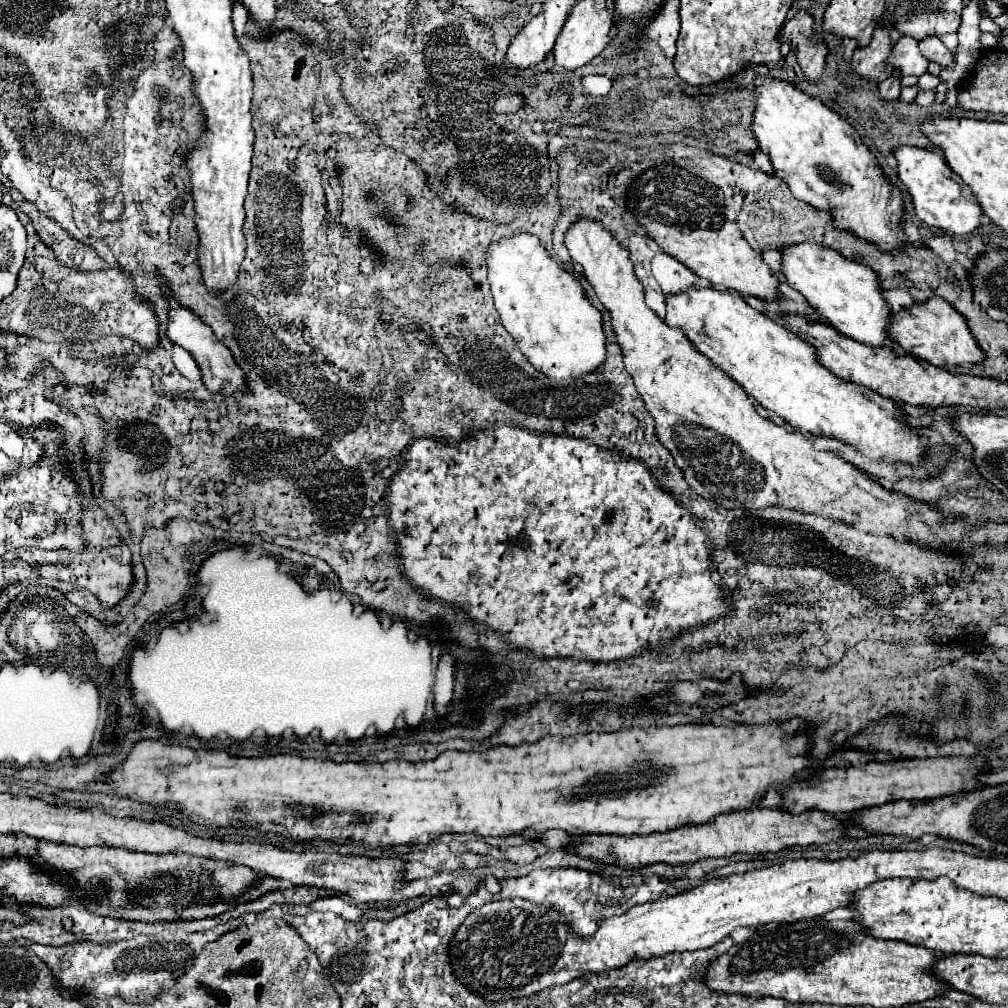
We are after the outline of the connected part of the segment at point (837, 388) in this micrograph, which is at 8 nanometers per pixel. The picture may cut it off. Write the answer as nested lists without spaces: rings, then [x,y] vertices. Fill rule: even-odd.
[[[688,287],[678,293],[664,295],[666,303],[666,317],[664,323],[670,327],[682,327],[690,343],[706,355],[714,367],[720,367],[734,379],[744,391],[754,397],[762,407],[776,413],[784,421],[800,427],[810,435],[828,435],[834,439],[842,439],[860,449],[862,455],[870,459],[888,459],[888,461],[906,461],[918,465],[924,457],[926,445],[920,443],[918,435],[906,425],[902,409],[892,403],[892,399],[884,399],[874,391],[860,391],[854,383],[842,381],[840,377],[832,375],[826,367],[818,365],[816,351],[810,343],[798,339],[794,333],[776,325],[772,319],[764,317],[760,311],[752,309],[744,303],[740,295],[718,291],[714,287]]]

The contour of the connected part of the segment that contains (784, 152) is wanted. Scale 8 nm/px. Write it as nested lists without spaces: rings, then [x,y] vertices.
[[[756,77],[756,79],[754,79],[754,89],[758,91],[758,95],[754,97],[754,119],[752,119],[752,131],[754,131],[754,137],[756,137],[756,141],[758,141],[758,149],[770,157],[770,163],[772,163],[772,167],[774,167],[774,173],[776,173],[776,175],[778,175],[778,177],[790,187],[792,195],[794,195],[796,199],[802,199],[802,201],[814,205],[816,209],[826,209],[826,211],[830,211],[830,213],[834,215],[834,225],[836,225],[838,229],[852,231],[856,237],[866,239],[866,241],[872,241],[872,243],[876,243],[876,245],[878,245],[880,249],[884,249],[884,251],[898,249],[898,247],[906,245],[908,239],[906,239],[904,231],[900,229],[902,215],[904,215],[902,193],[900,193],[900,189],[892,189],[890,181],[884,177],[882,169],[878,167],[876,157],[874,157],[874,155],[870,153],[870,149],[862,143],[862,139],[860,139],[860,135],[856,133],[856,129],[854,129],[846,119],[842,119],[836,111],[832,111],[830,107],[826,107],[818,97],[810,97],[810,95],[806,95],[804,91],[796,89],[794,85],[790,85],[788,81],[780,81],[780,79],[772,79],[772,77]]]

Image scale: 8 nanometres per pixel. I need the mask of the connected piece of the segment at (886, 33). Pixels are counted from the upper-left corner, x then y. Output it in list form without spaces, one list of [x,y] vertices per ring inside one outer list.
[[[882,25],[874,31],[872,41],[866,47],[858,47],[852,57],[852,67],[858,75],[866,79],[884,81],[892,75],[890,65],[886,65],[892,49],[892,29]]]

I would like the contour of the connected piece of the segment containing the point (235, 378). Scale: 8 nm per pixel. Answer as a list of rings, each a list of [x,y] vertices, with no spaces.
[[[168,297],[168,303],[170,303],[170,311],[168,311],[168,331],[166,331],[166,335],[168,335],[168,339],[170,339],[172,343],[184,347],[184,349],[194,357],[194,361],[196,361],[198,367],[200,367],[204,385],[206,385],[210,391],[214,391],[214,393],[216,393],[216,391],[222,391],[224,395],[232,395],[232,393],[238,393],[238,391],[246,389],[244,383],[242,383],[242,381],[244,381],[242,369],[236,365],[236,361],[234,361],[230,349],[228,349],[222,341],[218,341],[218,339],[214,337],[212,329],[210,329],[206,323],[202,323],[200,317],[194,315],[190,309],[180,307],[172,297]]]

